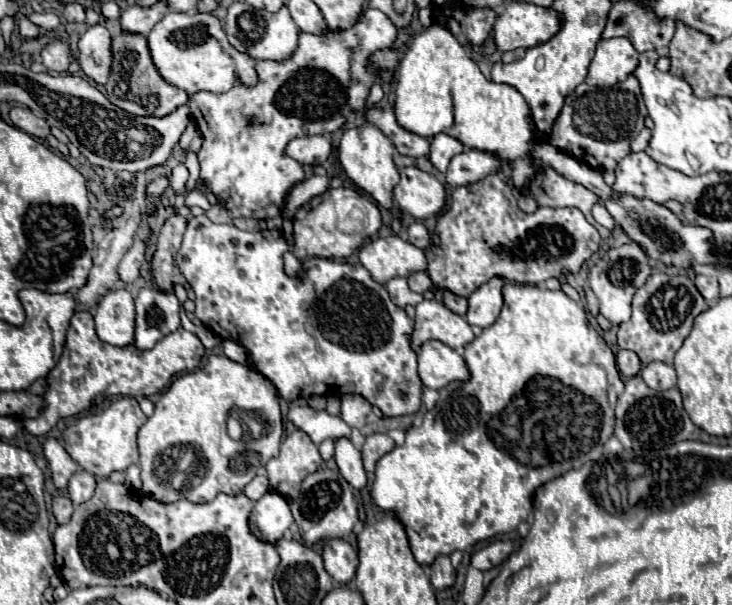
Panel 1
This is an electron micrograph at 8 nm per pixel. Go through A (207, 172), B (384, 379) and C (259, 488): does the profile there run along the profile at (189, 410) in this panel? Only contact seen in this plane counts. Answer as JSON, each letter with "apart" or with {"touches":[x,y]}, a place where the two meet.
{"A":"apart","B":{"touches":[265,378]},"C":{"touches":[250,481]}}

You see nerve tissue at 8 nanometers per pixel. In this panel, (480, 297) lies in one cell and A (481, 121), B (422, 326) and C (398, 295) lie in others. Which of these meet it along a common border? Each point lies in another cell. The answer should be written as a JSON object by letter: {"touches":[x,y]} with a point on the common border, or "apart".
{"A":"apart","B":{"touches":[468,323]},"C":"apart"}

